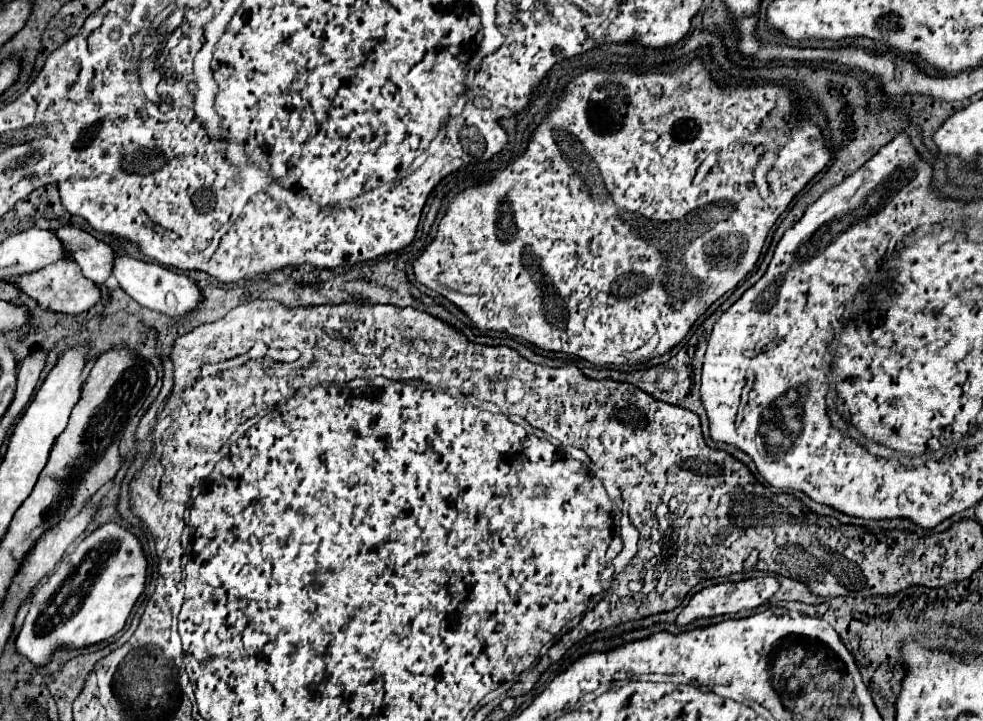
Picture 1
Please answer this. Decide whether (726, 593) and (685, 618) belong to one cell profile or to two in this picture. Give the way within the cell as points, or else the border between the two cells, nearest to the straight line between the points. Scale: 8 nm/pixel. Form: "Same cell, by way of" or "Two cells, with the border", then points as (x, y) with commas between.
Same cell, by way of (704, 601)

